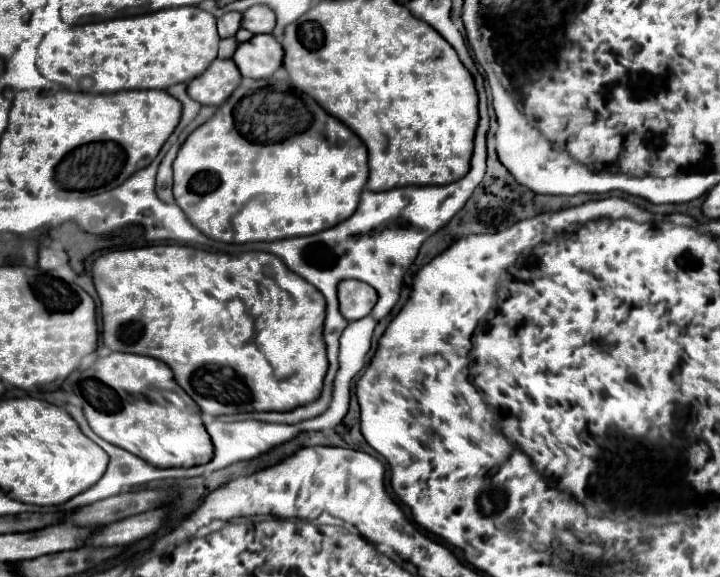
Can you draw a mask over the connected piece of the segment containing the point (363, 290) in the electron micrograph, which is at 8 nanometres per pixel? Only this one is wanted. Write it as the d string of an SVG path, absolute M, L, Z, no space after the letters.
M342 280L338 284L338 300L342 316L352 322L368 316L378 302L378 294L372 286L360 280Z

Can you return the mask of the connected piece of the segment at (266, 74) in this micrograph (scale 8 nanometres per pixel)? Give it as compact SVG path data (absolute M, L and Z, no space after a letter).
M258 34L242 42L234 54L234 62L244 78L270 78L282 66L282 46L272 34Z

